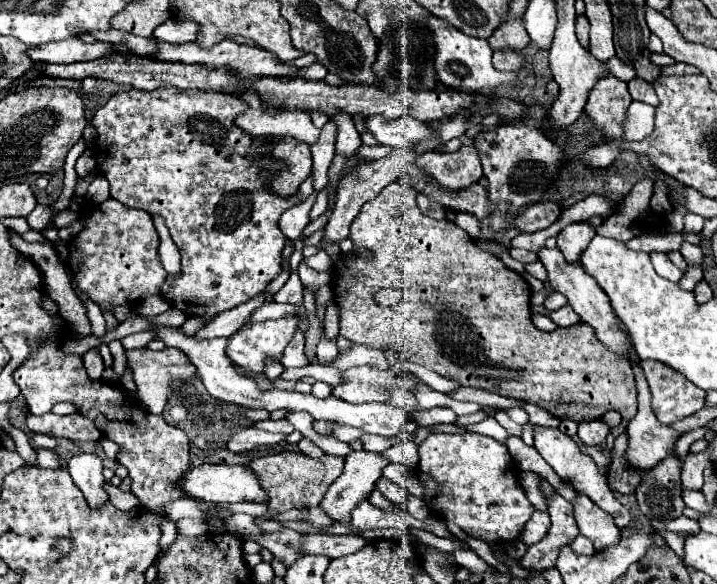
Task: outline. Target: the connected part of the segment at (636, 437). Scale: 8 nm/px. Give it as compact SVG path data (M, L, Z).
M632 352L632 370L634 370L634 376L636 376L636 388L638 388L638 414L630 420L628 428L626 428L626 434L630 438L628 442L628 452L626 452L626 460L628 464L636 470L648 470L652 466L656 466L664 456L668 456L668 452L674 448L676 440L680 438L678 432L674 432L670 426L666 424L660 424L658 418L654 416L652 412L652 406L650 406L650 390L648 390L648 382L644 378L644 372L640 368L640 360L636 358L636 352Z

